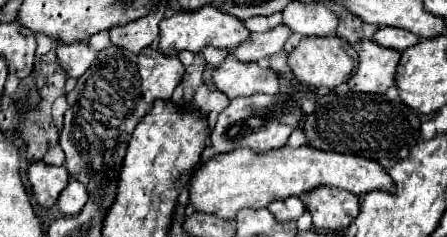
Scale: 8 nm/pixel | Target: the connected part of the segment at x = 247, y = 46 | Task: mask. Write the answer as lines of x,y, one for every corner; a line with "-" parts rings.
278,25
266,33
252,33
252,37
248,37
248,41
244,41
236,49
232,49
230,55
234,55
242,63
264,61
264,59
272,57
274,53
282,51
284,43
290,35
292,35
292,31
286,29
286,25

